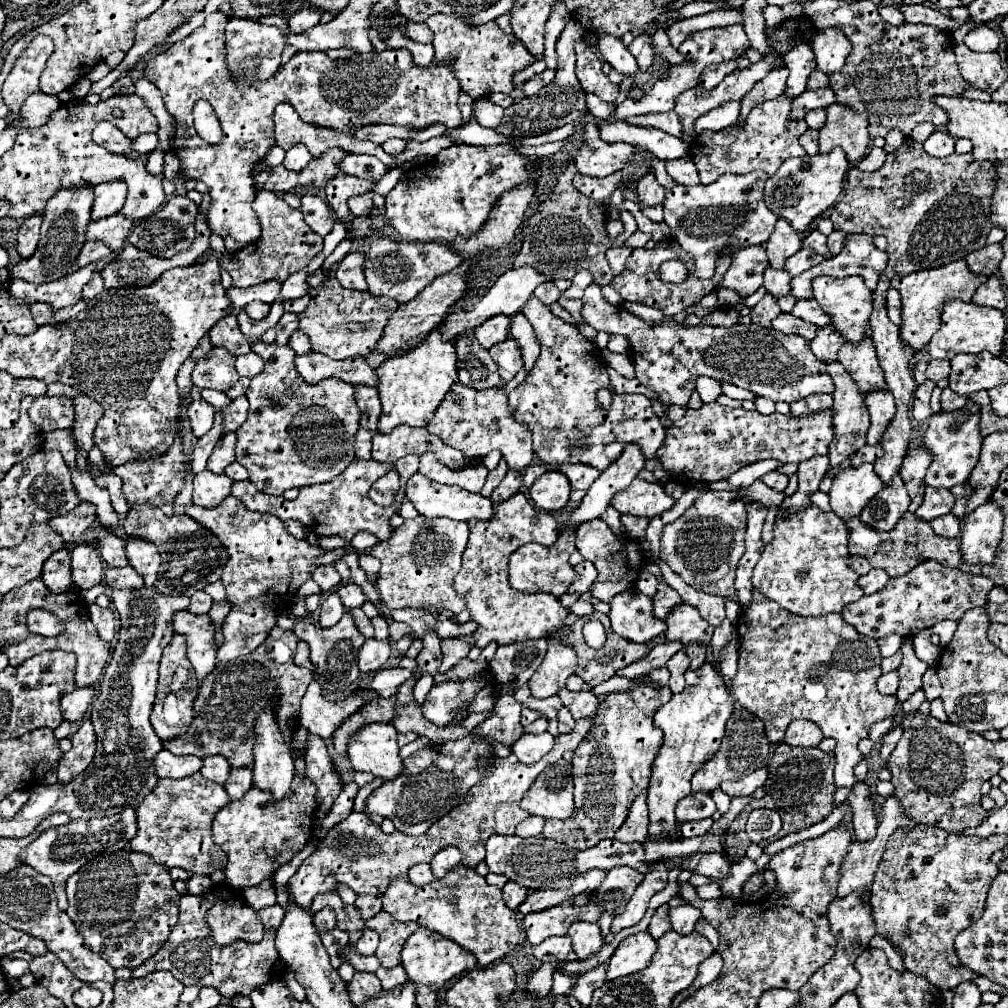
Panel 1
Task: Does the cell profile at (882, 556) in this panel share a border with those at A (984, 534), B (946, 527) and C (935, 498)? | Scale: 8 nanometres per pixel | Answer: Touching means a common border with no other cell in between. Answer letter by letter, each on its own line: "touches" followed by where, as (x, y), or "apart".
A: touches (959, 550)
B: touches (941, 535)
C: touches (921, 519)

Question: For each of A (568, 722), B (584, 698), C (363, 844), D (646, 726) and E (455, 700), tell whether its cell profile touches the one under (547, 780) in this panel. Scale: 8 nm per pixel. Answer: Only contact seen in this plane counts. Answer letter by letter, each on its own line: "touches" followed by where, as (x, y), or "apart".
A: apart
B: apart
C: touches (531, 785)
D: touches (572, 798)
E: apart

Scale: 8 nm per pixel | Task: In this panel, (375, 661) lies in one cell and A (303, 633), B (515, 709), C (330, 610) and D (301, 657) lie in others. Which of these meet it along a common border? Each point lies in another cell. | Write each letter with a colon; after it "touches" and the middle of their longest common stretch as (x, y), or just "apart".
A: touches (357, 658)
B: apart
C: apart
D: apart

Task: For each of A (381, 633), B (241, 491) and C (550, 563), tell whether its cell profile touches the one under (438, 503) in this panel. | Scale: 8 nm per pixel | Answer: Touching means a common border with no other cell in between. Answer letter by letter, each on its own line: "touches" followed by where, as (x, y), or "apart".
A: apart
B: touches (406, 483)
C: apart

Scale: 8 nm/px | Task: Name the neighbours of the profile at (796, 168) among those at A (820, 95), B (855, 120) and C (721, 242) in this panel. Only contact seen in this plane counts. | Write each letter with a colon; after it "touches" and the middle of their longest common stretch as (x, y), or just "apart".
A: apart
B: touches (841, 149)
C: touches (765, 202)

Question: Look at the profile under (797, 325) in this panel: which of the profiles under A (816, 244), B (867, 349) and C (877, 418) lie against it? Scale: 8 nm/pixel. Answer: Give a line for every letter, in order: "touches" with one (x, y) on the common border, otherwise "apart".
A: apart
B: apart
C: apart

